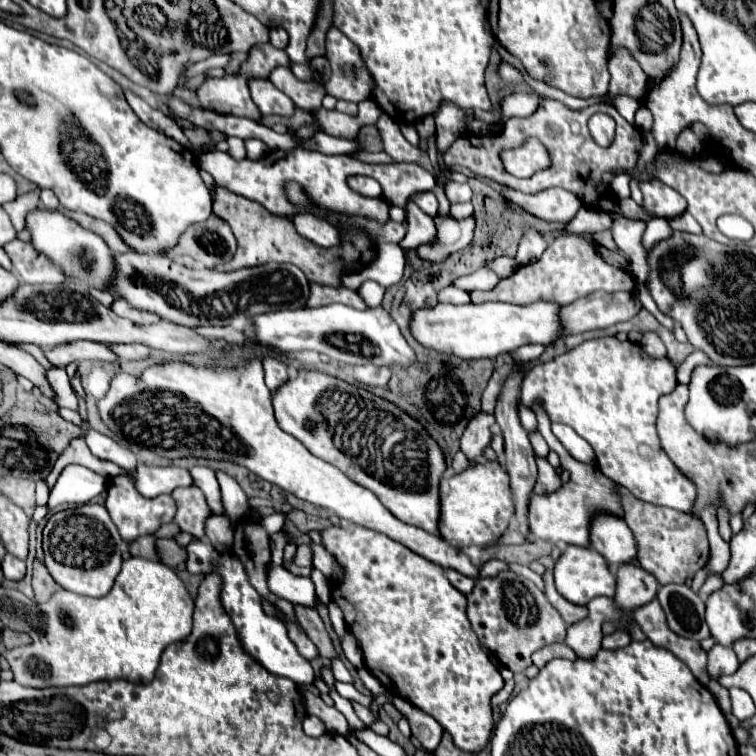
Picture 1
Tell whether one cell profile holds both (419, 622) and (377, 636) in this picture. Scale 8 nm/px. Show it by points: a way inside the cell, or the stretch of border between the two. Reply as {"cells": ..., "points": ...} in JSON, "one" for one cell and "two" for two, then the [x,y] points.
{"cells":"one","points":[[383,637]]}

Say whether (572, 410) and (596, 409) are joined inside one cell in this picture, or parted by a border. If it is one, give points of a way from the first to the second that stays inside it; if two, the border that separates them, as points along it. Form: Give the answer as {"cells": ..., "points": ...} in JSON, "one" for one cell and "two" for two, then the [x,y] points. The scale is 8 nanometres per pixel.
{"cells":"one","points":[[584,411]]}

